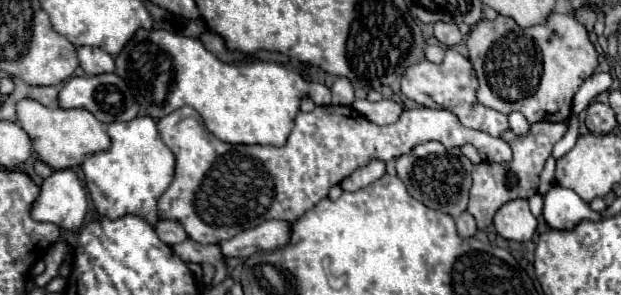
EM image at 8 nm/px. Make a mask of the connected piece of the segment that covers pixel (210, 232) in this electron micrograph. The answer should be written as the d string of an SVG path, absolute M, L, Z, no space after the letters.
M182 107L164 119L158 121L158 133L162 141L170 147L170 151L176 157L176 175L172 185L166 189L166 193L158 199L158 217L178 221L186 233L198 241L198 243L220 243L226 241L246 229L252 229L264 221L270 219L284 219L284 221L296 221L306 211L310 211L318 201L322 201L328 191L342 183L354 169L360 169L362 165L368 165L370 161L390 161L404 153L410 153L412 147L426 143L426 141L440 141L446 147L462 147L466 143L472 143L478 153L482 155L482 161L494 161L494 163L506 163L512 157L512 149L506 141L490 137L482 131L466 129L456 115L452 115L446 109L408 109L402 113L402 117L396 123L390 125L374 125L372 121L366 121L356 109L352 107L316 107L310 113L298 113L294 121L294 129L286 141L284 147L276 149L270 145L230 145L220 139L216 139L206 127L200 117L200 113L192 107Z

